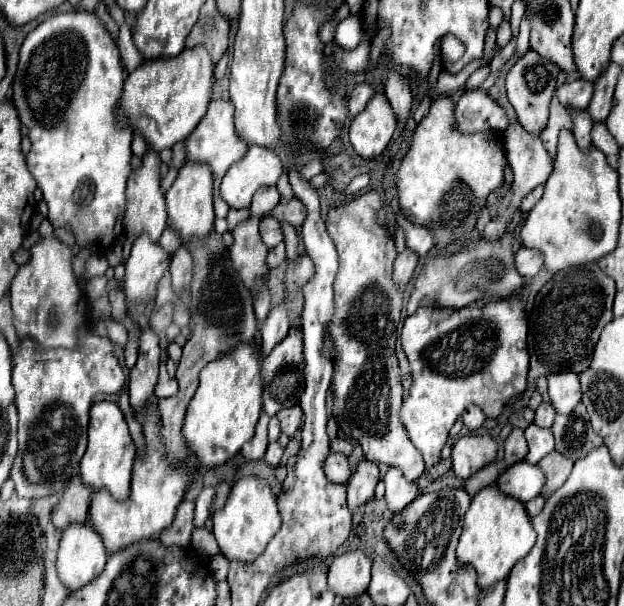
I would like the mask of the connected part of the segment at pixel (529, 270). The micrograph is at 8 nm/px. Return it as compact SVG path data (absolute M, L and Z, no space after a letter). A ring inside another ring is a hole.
M521 246L515 252L515 266L523 278L533 278L543 268L543 254L539 254L539 250Z

